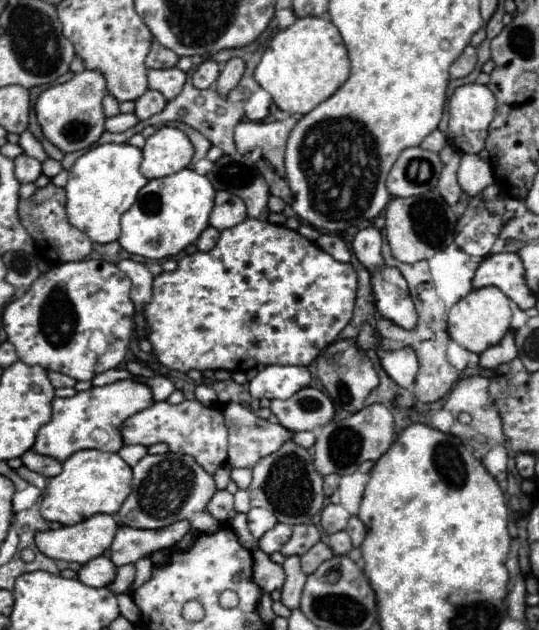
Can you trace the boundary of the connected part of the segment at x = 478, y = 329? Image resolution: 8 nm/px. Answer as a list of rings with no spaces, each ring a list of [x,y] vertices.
[[[484,287],[470,291],[464,299],[460,299],[448,313],[448,333],[450,337],[472,353],[482,353],[484,349],[496,345],[510,331],[510,299],[496,287]]]

